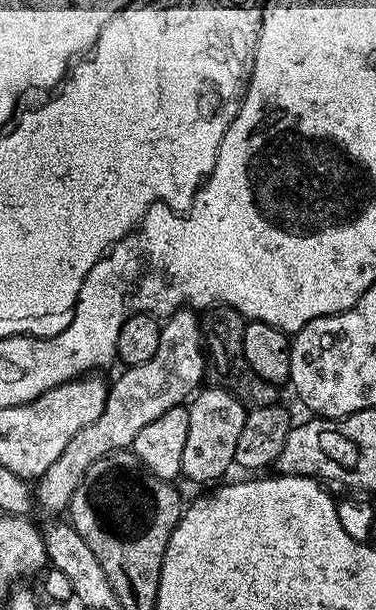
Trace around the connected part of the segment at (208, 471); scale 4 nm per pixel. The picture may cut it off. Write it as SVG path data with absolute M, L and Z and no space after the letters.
M204 386L187 407L189 434L185 437L185 449L181 452L181 475L184 480L192 479L195 483L214 484L224 478L222 475L227 470L235 467L237 441L241 438L241 429L248 412L243 402L226 387L210 386Z

